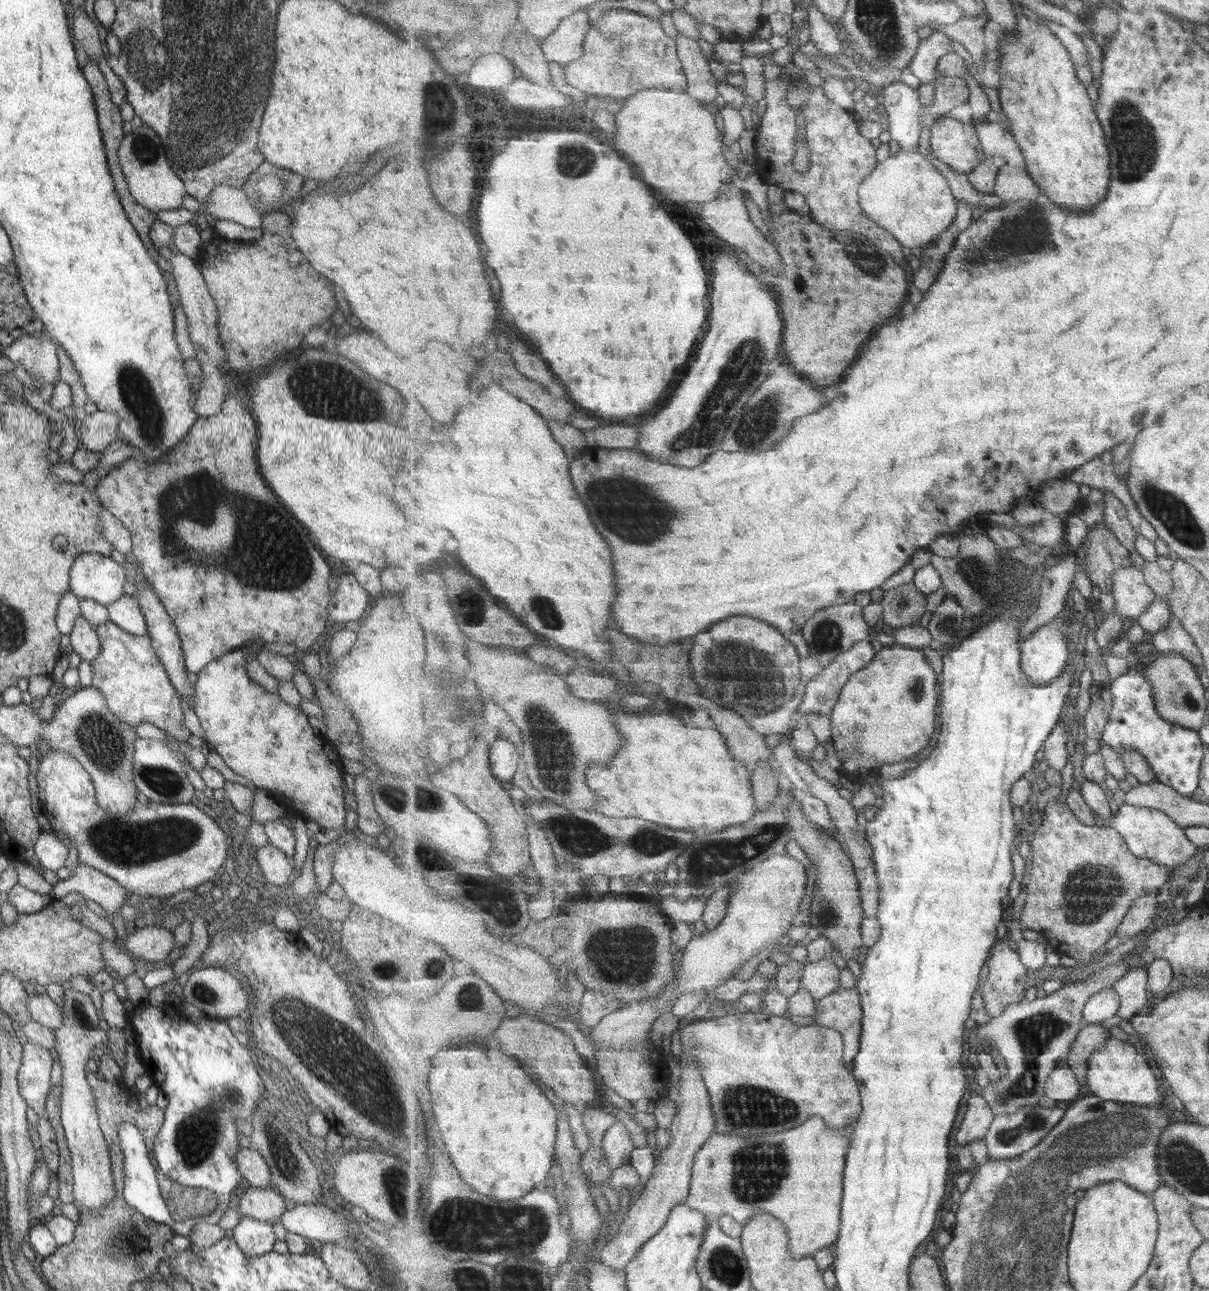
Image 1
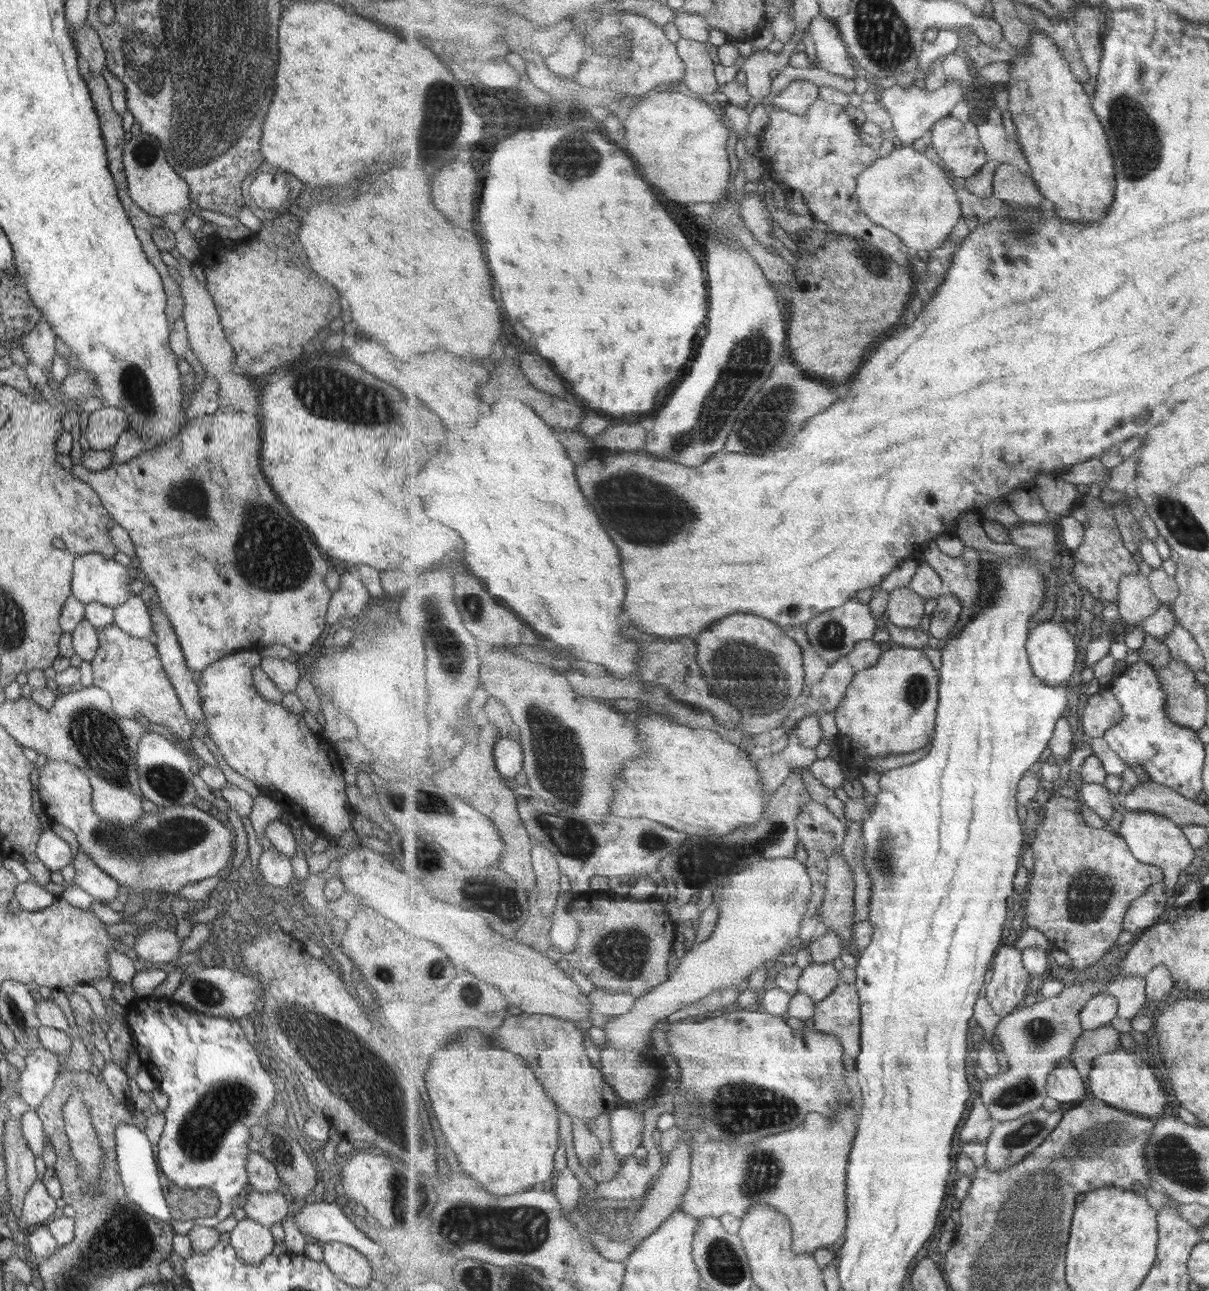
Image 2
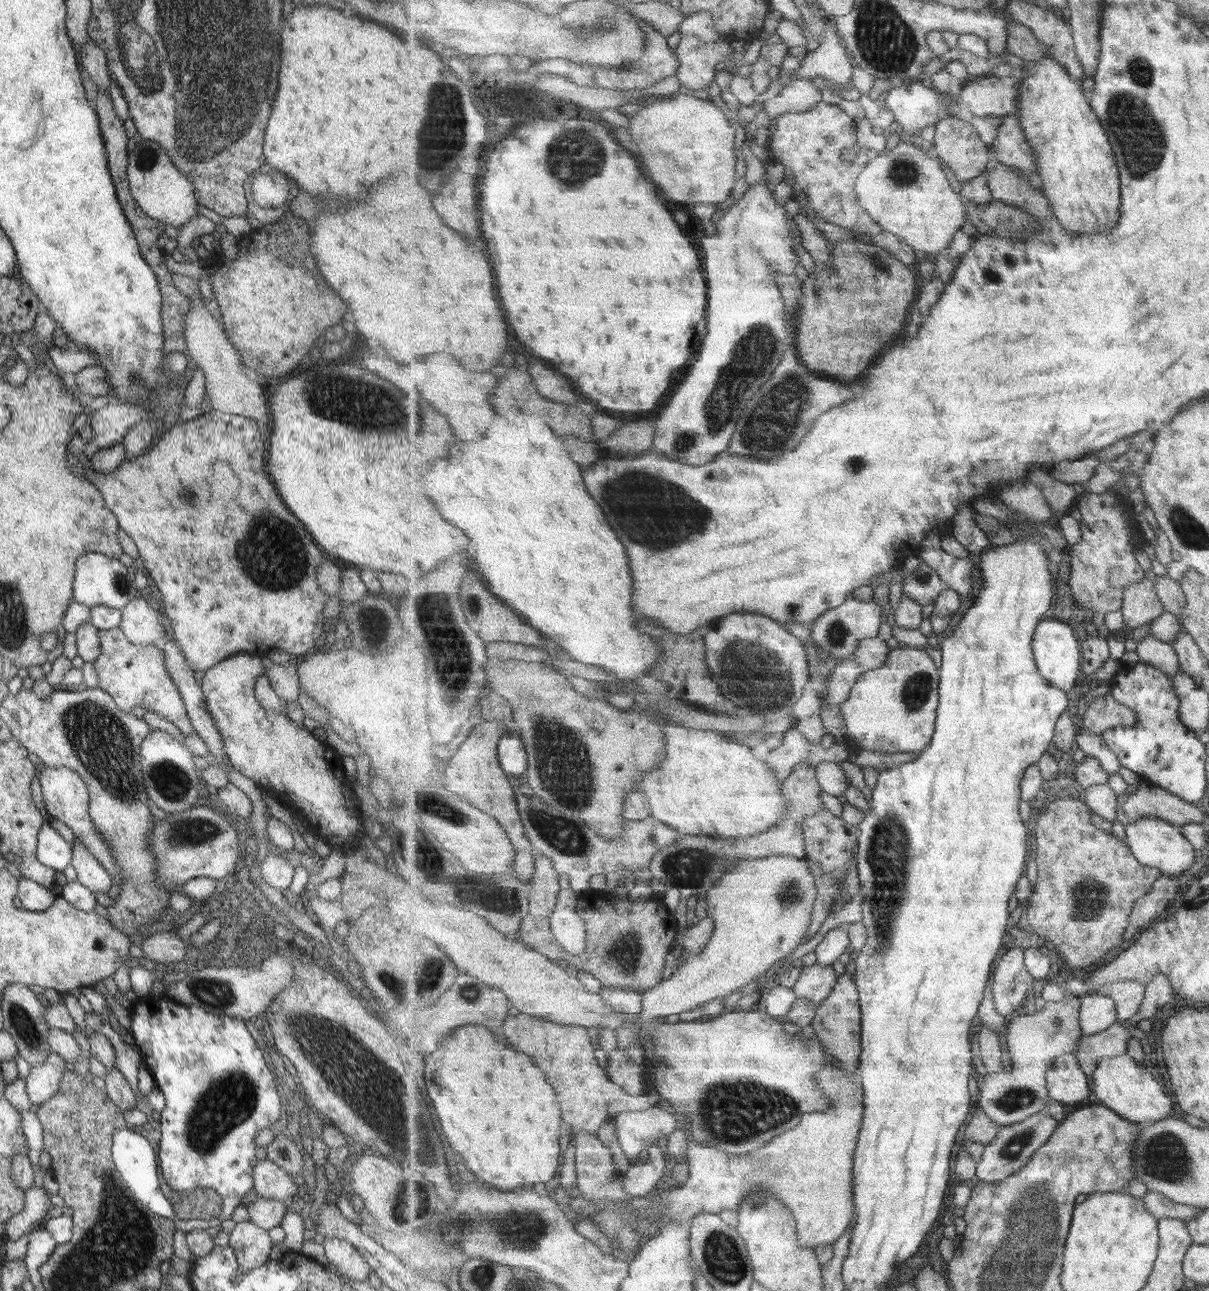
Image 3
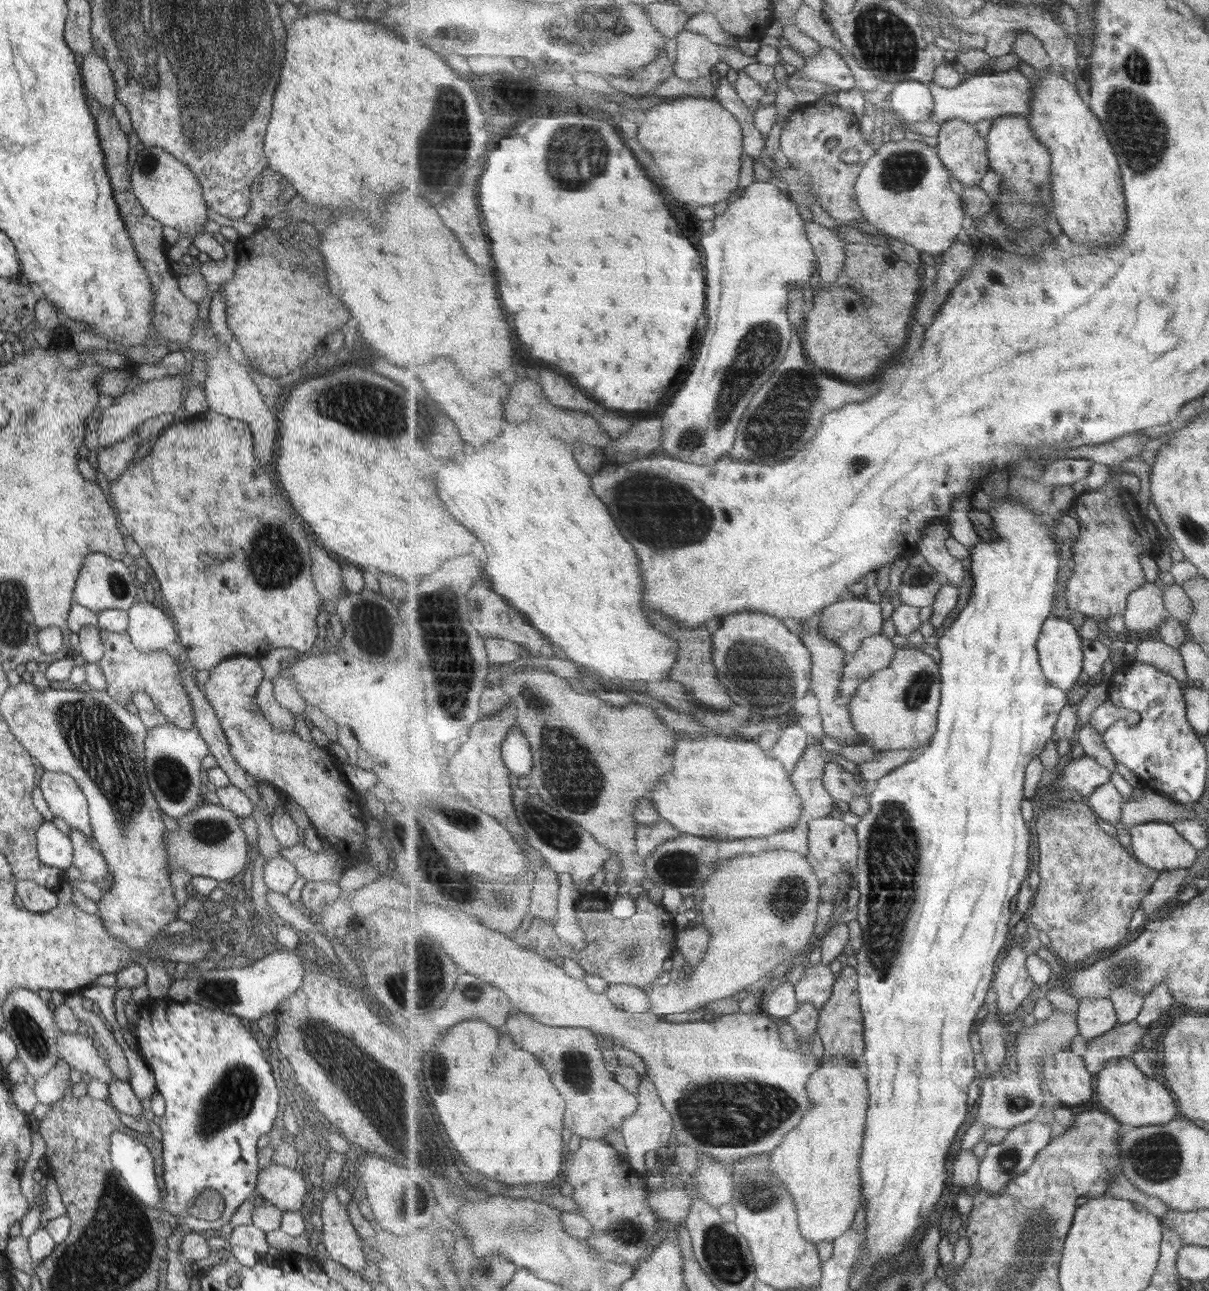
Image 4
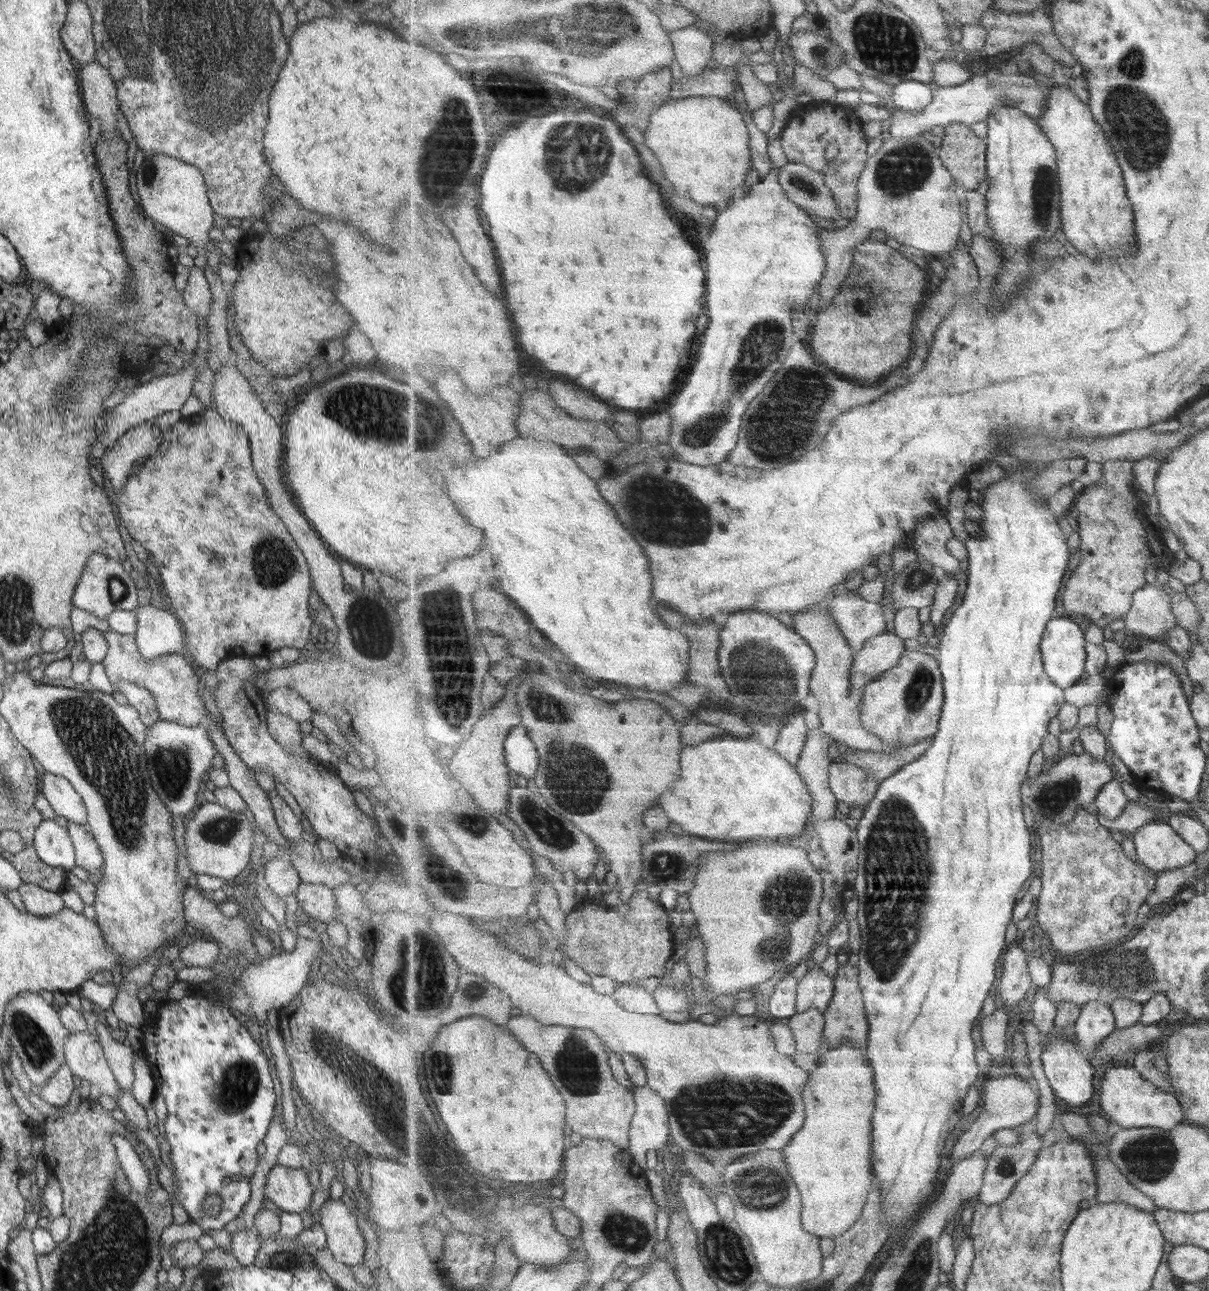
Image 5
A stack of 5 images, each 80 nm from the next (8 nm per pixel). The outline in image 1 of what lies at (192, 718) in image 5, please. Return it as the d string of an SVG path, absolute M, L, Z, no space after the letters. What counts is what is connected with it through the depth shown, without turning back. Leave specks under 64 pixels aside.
M109 620L97 624L94 629L100 645L97 656L90 660L91 688L102 692L111 714L130 727L135 728L140 722L148 722L177 740L187 740L190 733L183 723L180 695L174 692L169 683L150 638L146 634L127 634Z

